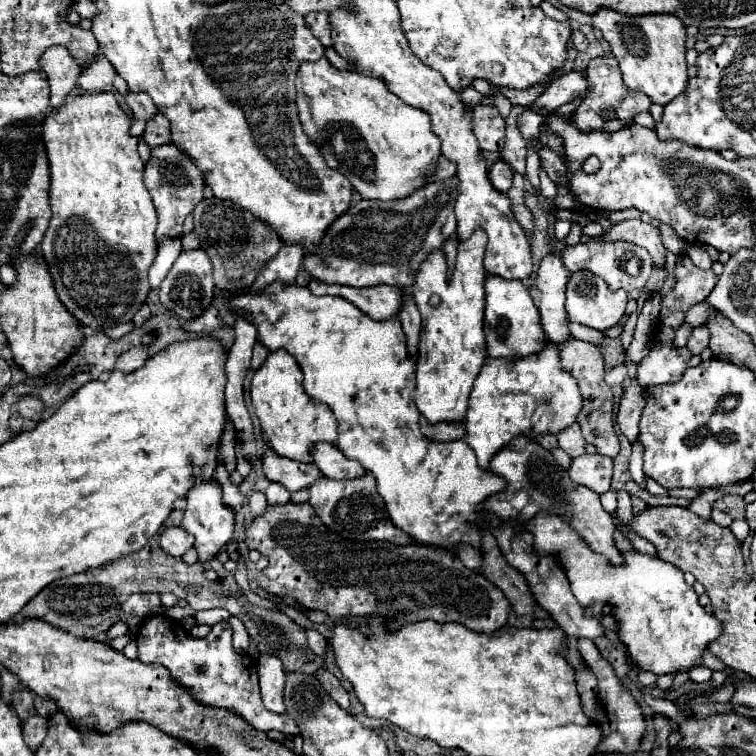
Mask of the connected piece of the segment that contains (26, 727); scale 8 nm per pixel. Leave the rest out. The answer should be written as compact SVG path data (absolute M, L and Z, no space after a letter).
M31 715L23 723L23 739L25 739L25 743L35 751L43 743L45 737L47 737L47 719L43 719L41 715Z

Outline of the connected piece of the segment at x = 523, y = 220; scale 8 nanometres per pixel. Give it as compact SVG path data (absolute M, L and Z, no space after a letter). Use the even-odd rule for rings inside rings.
M512 205L512 211L520 225L527 231L534 229L534 219L529 209L524 205Z

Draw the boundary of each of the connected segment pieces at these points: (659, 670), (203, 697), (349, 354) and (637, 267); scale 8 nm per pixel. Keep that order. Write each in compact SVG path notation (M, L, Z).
M537 513L527 523L527 529L535 535L535 551L541 555L557 555L563 563L573 595L583 607L597 601L615 607L613 613L619 621L619 639L627 645L627 651L641 669L653 671L655 675L691 669L699 665L697 661L707 645L721 635L721 623L713 615L705 613L693 587L685 583L683 571L671 563L633 551L623 555L623 565L611 567L605 557L593 553L587 543L557 515Z
M163 615L145 617L141 629L137 631L139 661L143 663L161 663L171 671L171 677L187 687L195 699L203 705L225 707L243 715L255 729L261 731L281 731L289 737L299 735L297 723L287 713L273 713L265 709L259 693L259 675L257 661L247 653L237 653L231 643L231 625L227 621L215 623L211 633L205 639L191 639L183 625L175 619Z
M273 283L273 285L269 285L263 293L239 293L233 301L231 301L231 305L237 309L237 311L249 311L251 315L253 315L253 319L255 319L255 325L257 325L257 331L259 331L259 341L269 349L269 351L273 351L273 349L285 349L285 351L289 351L295 359L297 359L297 363L299 363L299 367L301 367L301 371L303 371L303 375L305 375L305 379L303 379L303 387L305 387L305 391L307 391L307 395L311 397L311 399L317 399L317 401L321 401L321 403L325 403L325 405L329 405L331 407L331 411L335 413L335 417L337 417L337 423L339 423L339 439L337 439L337 447L339 447L339 451L345 455L345 457L349 457L349 459L355 459L355 461L359 461L367 471L371 471L373 475L375 475L375 479L377 479L377 491L379 491L379 495L383 497L383 501L385 501L385 507L387 507L387 513L389 513L389 517L391 517L391 521L399 527L399 529L403 529L405 533L409 533L417 543L423 543L423 545L435 545L435 547L445 547L445 549L451 549L451 543L461 543L461 541L465 541L465 543L471 543L471 545L475 545L475 549L479 547L479 533L477 533L477 525L475 525L475 509L477 509L477 503L481 503L481 501L485 501L489 495L494 495L498 492L501 492L506 487L506 482L504 479L501 479L497 473L491 473L491 471L487 471L487 469L483 469L483 467L479 467L479 463L477 463L477 457L475 457L475 451L471 451L471 447L465 443L465 441L451 441L451 443L435 443L435 441L427 441L427 439L423 439L423 433L421 433L421 427L419 427L419 411L417 411L417 407L415 407L415 401L413 401L413 391L415 391L415 361L413 361L413 357L411 357L411 353L407 351L407 343L405 343L405 333L403 333L403 329L401 329L401 323L399 323L399 319L397 317L391 317L391 319L385 319L385 321L373 321L369 315L363 315L363 311L359 311L353 303L347 303L347 299L343 299L343 297L335 297L335 295L325 295L325 297L317 297L317 295L313 295L307 287L299 287L299 285L281 285L281 283Z
M591 239L589 243L579 243L575 247L565 247L561 251L561 259L565 263L565 267L575 273L581 269L589 269L591 273L603 277L609 285L611 291L615 289L625 289L627 293L637 291L641 287L645 287L653 267L651 267L651 257L647 253L647 249L637 247L633 243L627 241L601 241L601 239Z

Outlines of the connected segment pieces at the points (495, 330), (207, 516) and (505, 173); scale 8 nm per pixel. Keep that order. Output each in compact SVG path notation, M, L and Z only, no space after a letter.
M485 279L485 337L487 353L491 357L519 359L531 353L537 353L545 343L543 329L539 327L539 309L533 305L529 289L519 281L507 279Z
M195 479L185 499L187 499L187 507L181 527L195 537L195 549L199 553L199 561L207 563L231 539L235 525L235 511L223 503L223 489L215 479Z
M499 159L497 163L493 163L493 167L489 171L489 179L495 185L495 189L505 193L513 183L513 169L509 167L509 163L505 159Z

